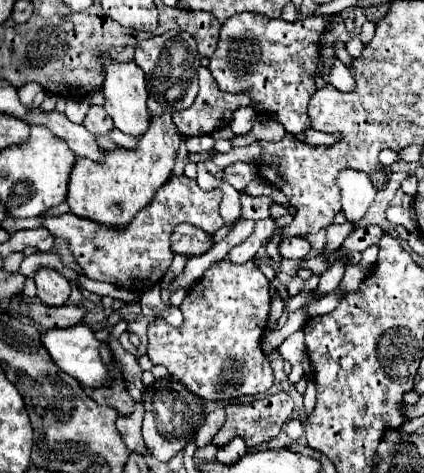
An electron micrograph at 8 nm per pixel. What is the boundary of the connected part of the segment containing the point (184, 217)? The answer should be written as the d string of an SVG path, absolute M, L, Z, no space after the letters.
M171 176L161 190L153 196L153 202L137 214L127 228L111 228L105 224L99 224L89 218L79 218L73 212L61 214L57 218L45 218L43 226L55 236L63 238L75 256L77 264L83 268L83 274L91 280L109 282L117 288L131 290L135 294L145 292L143 288L153 288L159 284L159 280L165 276L167 268L171 266L173 252L169 246L169 238L173 234L173 228L181 222L189 222L207 234L217 232L225 220L219 214L221 204L221 190L215 188L211 192L203 192L197 186L197 180L181 176Z

